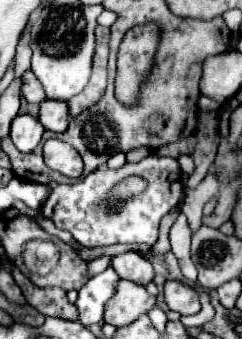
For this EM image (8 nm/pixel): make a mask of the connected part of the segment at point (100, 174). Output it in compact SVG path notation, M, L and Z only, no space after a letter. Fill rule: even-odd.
M150 155L138 163L126 163L120 169L100 167L76 185L56 185L56 189L52 189L50 197L44 201L42 213L50 217L58 229L70 231L80 245L88 247L90 245L106 247L116 243L154 245L158 241L158 229L162 217L172 209L176 209L184 197L184 185L180 179L182 179L180 165L176 159L170 157ZM130 173L140 173L142 179L146 179L148 187L142 193L120 201L116 209L110 209L108 199L114 185L124 181Z

